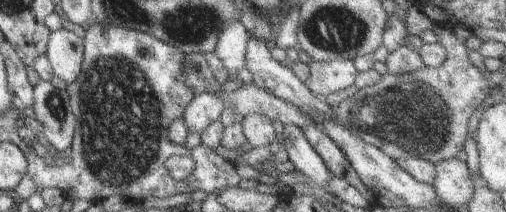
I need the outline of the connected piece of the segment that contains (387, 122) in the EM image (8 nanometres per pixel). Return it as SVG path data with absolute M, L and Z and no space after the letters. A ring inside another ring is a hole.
M434 24L431 30L446 52L441 64L434 67L421 65L407 74L392 75L385 72L376 83L360 88L352 96L341 100L338 106L330 107L336 121L355 133L364 143L381 149L391 158L419 157L435 164L455 157L466 138L467 120L471 112L487 96L487 84L490 82L467 59L464 41L455 38L448 25Z

